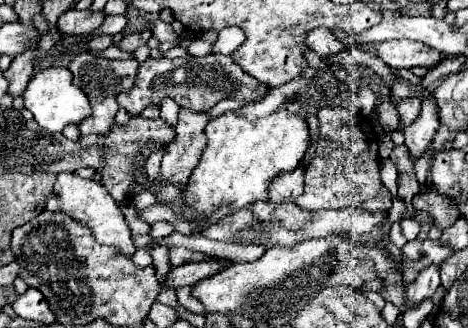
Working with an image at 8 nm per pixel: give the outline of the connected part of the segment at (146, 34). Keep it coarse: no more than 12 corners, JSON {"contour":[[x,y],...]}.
{"contour":[[141,31],[125,35],[119,43],[123,51],[135,51],[145,45],[153,33]]}

